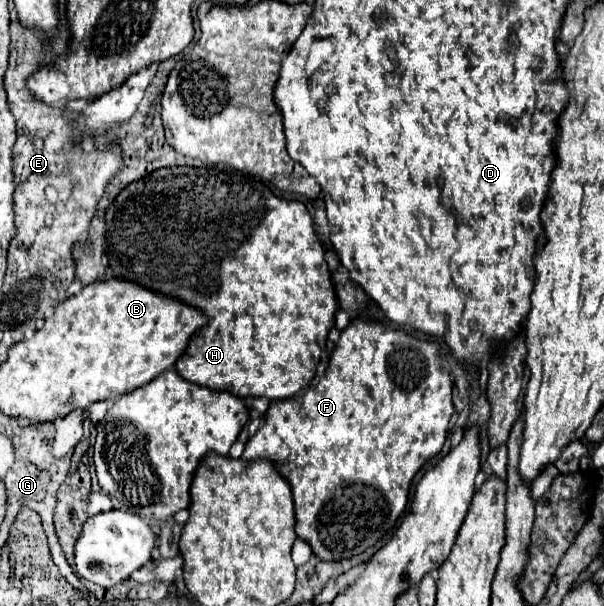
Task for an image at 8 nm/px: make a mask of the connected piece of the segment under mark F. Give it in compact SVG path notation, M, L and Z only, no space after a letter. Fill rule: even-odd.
M355 318L355 320L351 320L351 324L345 330L341 330L341 336L335 344L335 350L331 352L329 366L327 366L325 374L319 378L319 382L309 386L303 394L293 396L289 400L273 400L269 410L265 412L263 426L247 442L245 452L241 456L243 460L257 460L257 458L273 460L277 464L279 472L289 480L293 500L295 500L295 520L297 520L295 532L299 538L309 542L309 546L313 548L313 554L317 558L321 558L321 560L345 560L345 558L357 556L357 554L365 552L367 548L375 546L375 542L381 540L397 524L399 516L403 514L403 510L407 506L407 496L409 496L409 486L411 486L413 476L421 470L425 460L429 460L441 452L443 442L447 440L449 420L451 420L455 408L451 402L453 382L451 382L449 372L441 368L439 350L441 350L441 346L437 342L425 340L425 338L415 336L415 334L407 334L403 330L383 326L379 322L365 322L361 318Z

